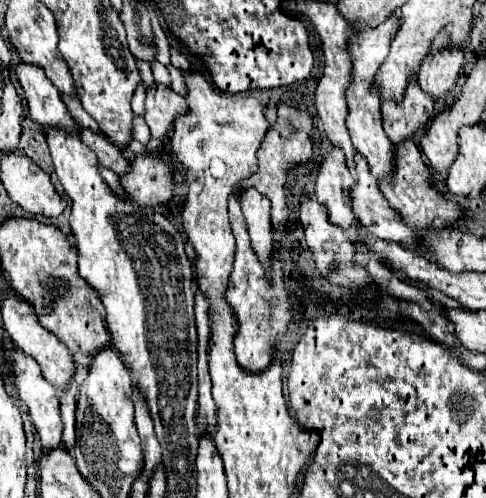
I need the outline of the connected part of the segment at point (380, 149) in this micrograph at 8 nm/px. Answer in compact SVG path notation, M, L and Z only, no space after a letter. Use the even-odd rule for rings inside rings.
M392 15L388 17L380 27L372 29L372 31L362 31L362 33L352 33L350 35L350 57L354 61L354 75L352 75L352 85L346 91L346 99L348 99L348 131L352 137L352 145L354 149L366 159L370 173L376 179L382 177L390 177L392 169L394 169L394 143L386 137L384 129L382 129L382 115L380 115L380 97L374 89L374 77L378 67L384 63L388 49L390 49L390 37L394 35L394 31L398 29L398 17Z

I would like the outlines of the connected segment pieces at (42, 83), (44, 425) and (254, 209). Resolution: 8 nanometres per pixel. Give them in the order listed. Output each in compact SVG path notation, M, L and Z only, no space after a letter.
M16 63L16 79L26 93L30 107L30 119L40 125L52 127L74 127L76 121L68 113L66 105L60 99L60 91L50 83L42 69L34 63Z
M20 349L14 351L14 383L16 383L16 389L18 389L18 395L20 399L28 405L28 411L30 411L30 417L32 417L32 423L40 435L40 441L42 441L42 447L44 451L46 449L56 449L62 441L62 419L60 419L60 399L58 399L58 393L56 389L42 377L42 371L38 369L38 363L24 355Z
M248 189L240 197L242 213L248 223L248 233L252 239L252 247L258 259L264 265L270 265L270 255L274 253L272 243L272 225L270 225L270 201L262 197L256 189Z

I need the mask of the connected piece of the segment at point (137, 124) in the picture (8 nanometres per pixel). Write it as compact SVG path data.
M134 117L134 139L144 145L148 151L148 141L150 141L150 129L142 117Z

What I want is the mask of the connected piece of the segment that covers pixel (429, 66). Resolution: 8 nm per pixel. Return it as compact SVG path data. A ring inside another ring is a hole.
M452 49L444 53L434 53L426 57L426 61L422 63L418 83L428 95L438 99L456 87L456 79L460 75L462 65L464 65L462 51Z

